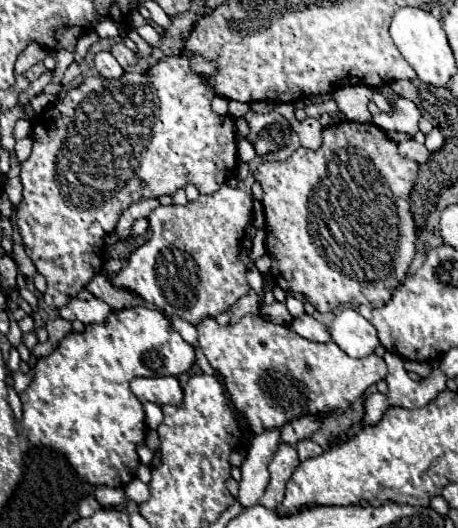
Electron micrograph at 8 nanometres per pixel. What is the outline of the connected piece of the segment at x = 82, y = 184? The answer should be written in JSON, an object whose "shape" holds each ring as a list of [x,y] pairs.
{"shape":[[[181,49],[179,55],[169,55],[159,59],[153,67],[149,67],[147,73],[125,73],[121,79],[117,79],[117,85],[105,77],[85,77],[79,87],[73,87],[65,93],[63,99],[47,107],[41,115],[37,115],[31,123],[31,137],[33,137],[33,153],[31,157],[21,165],[21,183],[23,183],[23,201],[17,211],[17,227],[21,231],[25,251],[31,257],[37,271],[47,279],[47,291],[43,293],[43,301],[55,309],[61,309],[71,297],[75,297],[103,267],[103,241],[105,233],[115,231],[115,225],[119,221],[119,215],[129,205],[143,201],[143,199],[157,199],[163,195],[175,195],[175,191],[185,189],[185,185],[195,185],[201,195],[215,193],[235,171],[239,157],[237,157],[237,127],[235,119],[231,115],[217,115],[211,109],[211,99],[215,97],[215,91],[205,83],[205,79],[191,69],[191,57],[193,53],[189,49]]]}

